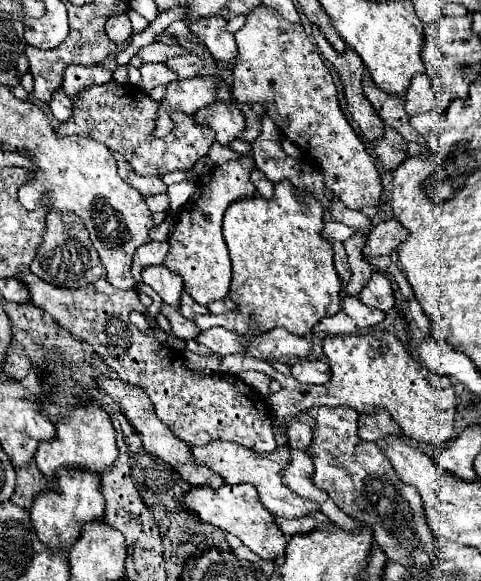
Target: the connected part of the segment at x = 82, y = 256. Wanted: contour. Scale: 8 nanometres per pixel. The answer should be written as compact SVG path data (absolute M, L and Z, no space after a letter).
M49 210L43 244L39 246L39 256L33 260L29 270L39 278L43 278L45 282L63 288L83 288L87 284L95 284L99 278L105 276L105 268L89 240L89 232L85 224L79 220L75 212L69 210L65 212Z

